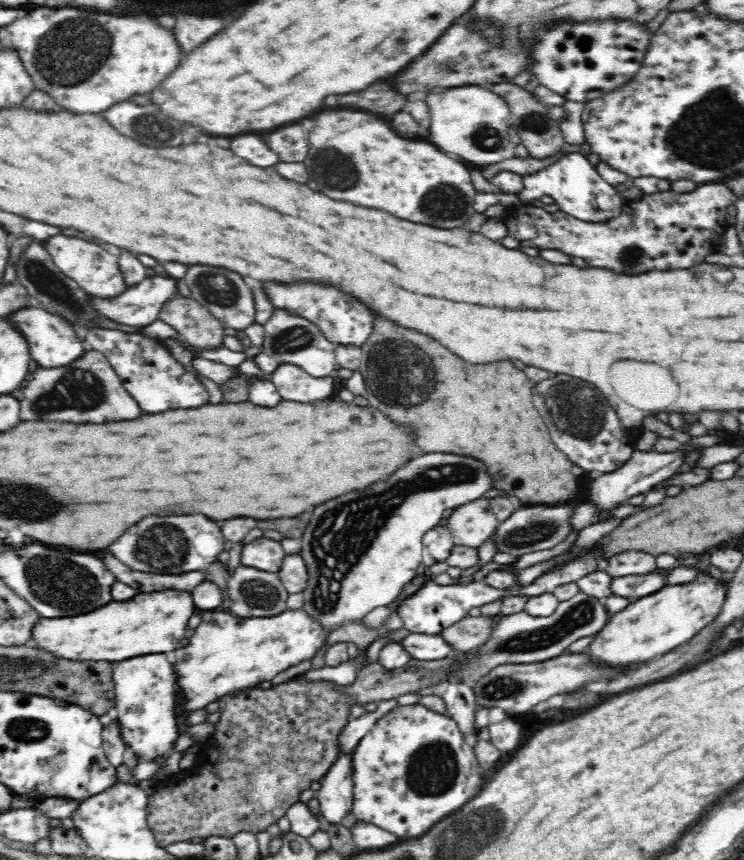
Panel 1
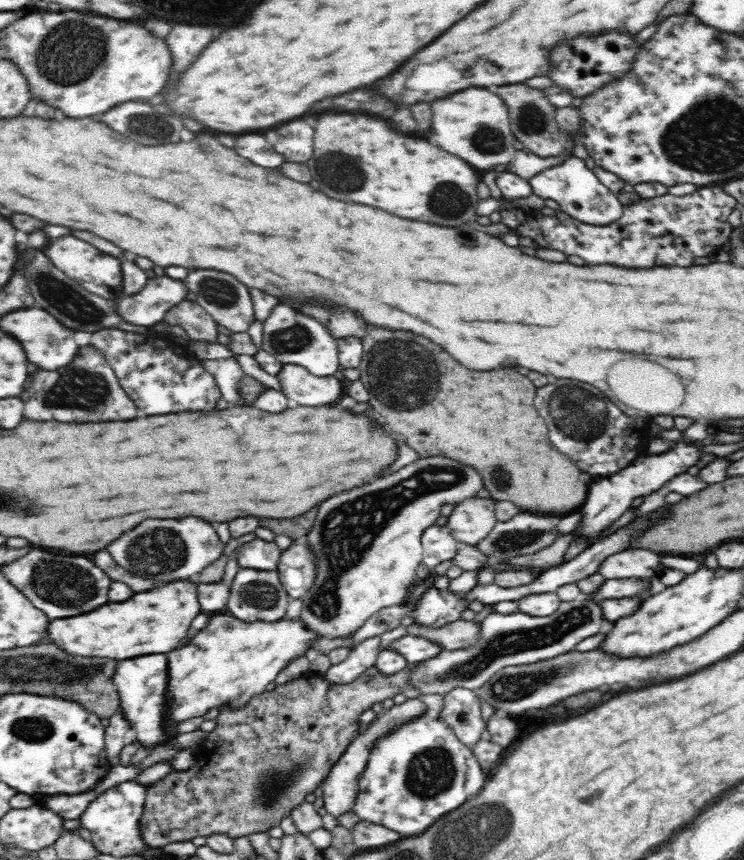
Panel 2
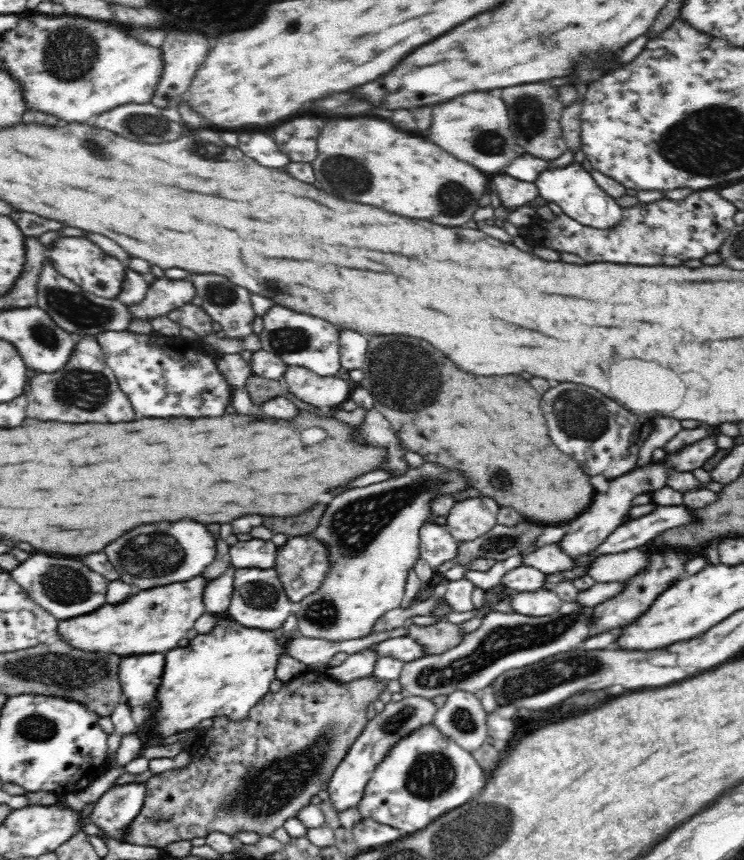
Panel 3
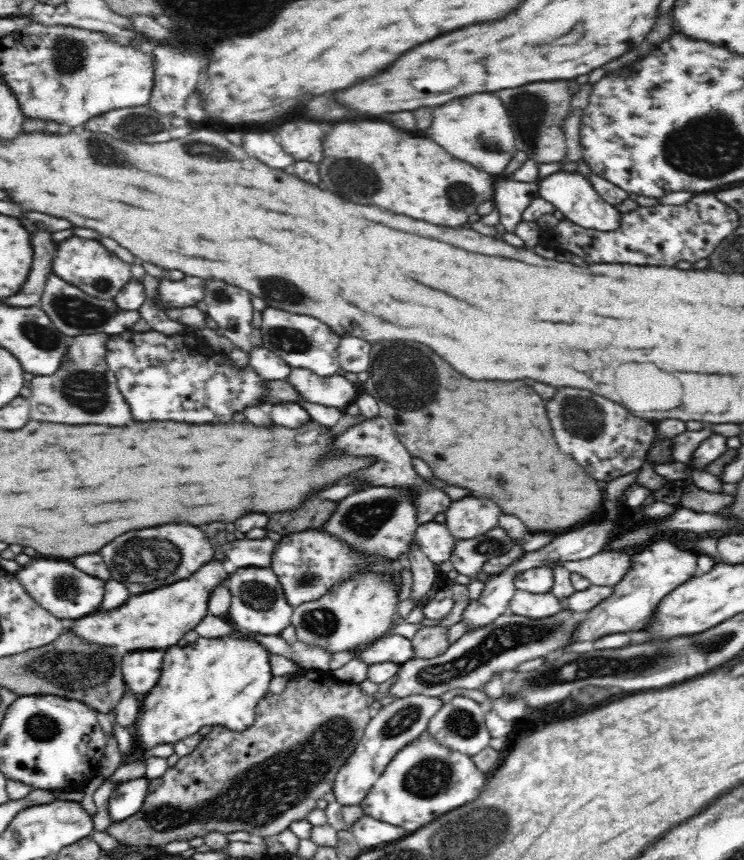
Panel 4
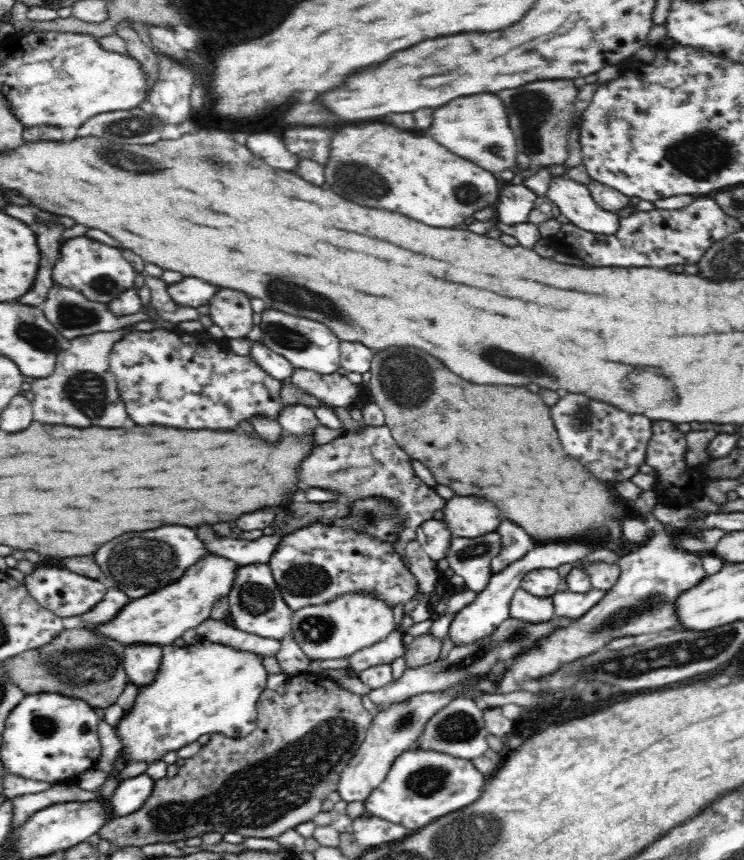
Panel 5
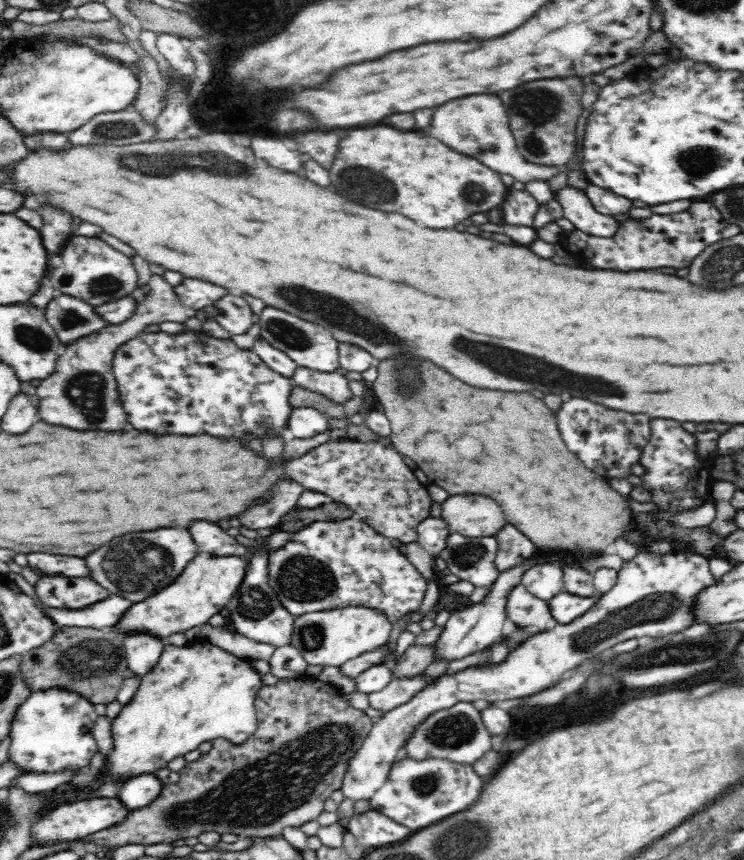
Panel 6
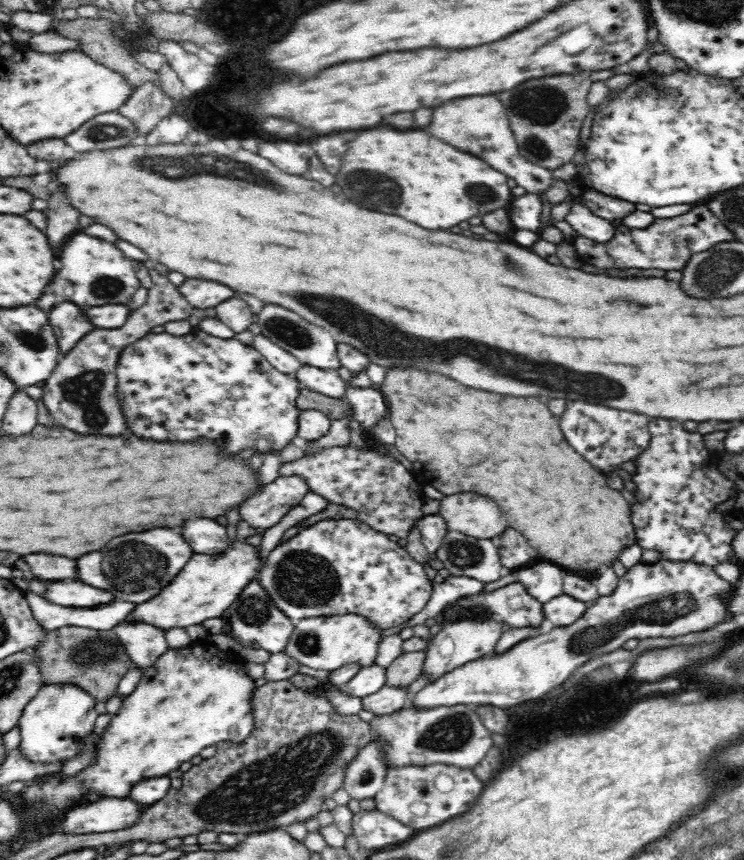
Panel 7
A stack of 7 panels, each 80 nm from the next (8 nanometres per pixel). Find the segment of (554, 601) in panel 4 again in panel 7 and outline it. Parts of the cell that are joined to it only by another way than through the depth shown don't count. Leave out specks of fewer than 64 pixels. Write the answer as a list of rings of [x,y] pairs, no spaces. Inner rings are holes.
[[[519,581],[495,590],[482,590],[474,595],[461,596],[447,607],[459,607],[466,611],[482,610],[496,616],[506,628],[539,627],[545,619],[542,604]]]

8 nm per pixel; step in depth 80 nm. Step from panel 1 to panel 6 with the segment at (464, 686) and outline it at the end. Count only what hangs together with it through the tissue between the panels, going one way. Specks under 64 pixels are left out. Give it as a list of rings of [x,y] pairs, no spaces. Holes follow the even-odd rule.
[[[458,701],[458,704],[436,711],[422,720],[416,726],[416,730],[409,735],[408,742],[404,744],[399,757],[416,758],[418,761],[438,757],[463,765],[474,764],[491,749],[490,737],[491,734],[483,723],[481,712],[470,701]]]

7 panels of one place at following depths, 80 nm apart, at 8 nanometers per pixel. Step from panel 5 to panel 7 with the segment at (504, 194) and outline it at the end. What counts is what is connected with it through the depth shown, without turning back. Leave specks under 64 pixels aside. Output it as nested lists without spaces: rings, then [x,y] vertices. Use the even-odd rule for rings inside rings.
[[[524,194],[520,198],[514,198],[509,204],[511,223],[520,230],[530,230],[539,233],[542,229],[542,201],[534,194]]]

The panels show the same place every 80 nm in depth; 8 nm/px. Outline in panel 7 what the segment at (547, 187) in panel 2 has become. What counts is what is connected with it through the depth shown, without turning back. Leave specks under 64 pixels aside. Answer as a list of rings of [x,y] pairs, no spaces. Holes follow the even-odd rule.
[[[582,203],[574,204],[565,220],[570,228],[590,240],[612,240],[614,236],[614,226],[604,217],[594,216]]]

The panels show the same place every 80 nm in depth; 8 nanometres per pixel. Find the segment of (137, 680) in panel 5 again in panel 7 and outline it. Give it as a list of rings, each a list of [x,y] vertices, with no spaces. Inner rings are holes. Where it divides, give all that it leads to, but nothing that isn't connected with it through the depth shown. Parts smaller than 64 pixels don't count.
[[[120,622],[118,626],[114,626],[114,632],[122,640],[121,644],[133,665],[142,670],[150,668],[154,660],[169,648],[166,643],[166,631],[162,631],[161,628],[152,628],[152,626],[146,628],[146,624]]]

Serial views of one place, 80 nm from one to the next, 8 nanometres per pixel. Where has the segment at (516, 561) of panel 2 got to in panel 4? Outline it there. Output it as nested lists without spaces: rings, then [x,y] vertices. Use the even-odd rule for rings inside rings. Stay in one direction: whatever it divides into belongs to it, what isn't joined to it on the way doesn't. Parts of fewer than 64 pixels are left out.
[[[606,550],[584,560],[550,561],[545,567],[550,570],[563,568],[568,572],[577,572],[590,580],[592,585],[616,585],[634,566],[634,552],[606,552]]]

